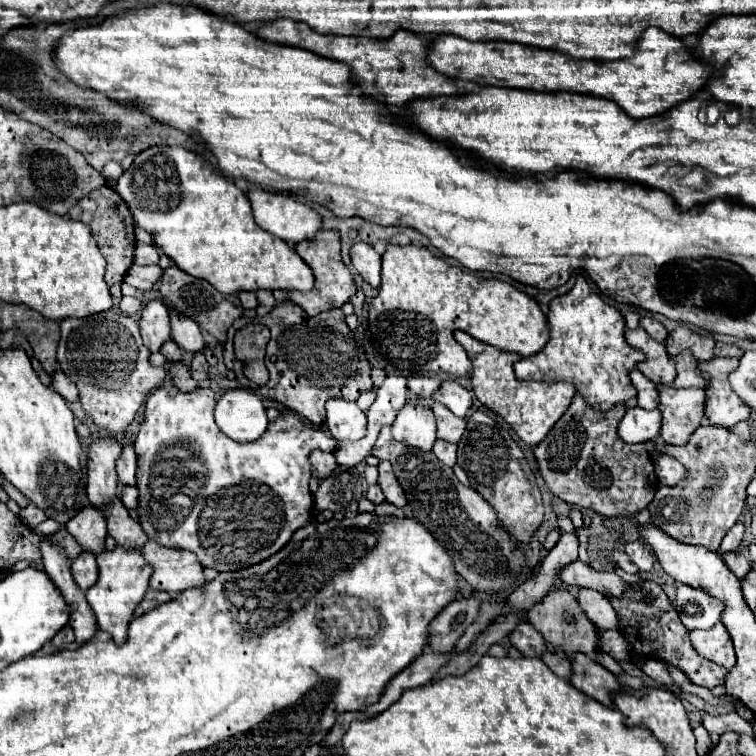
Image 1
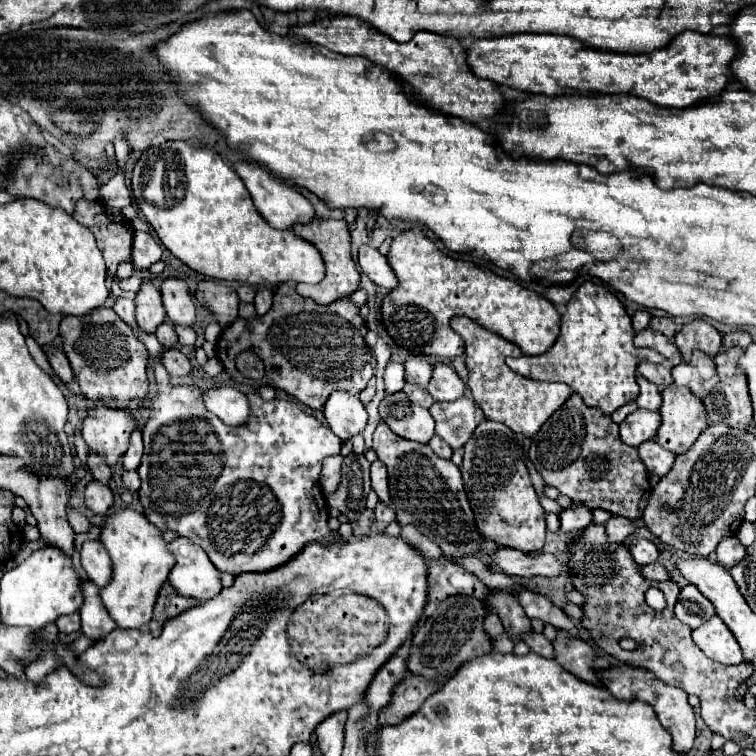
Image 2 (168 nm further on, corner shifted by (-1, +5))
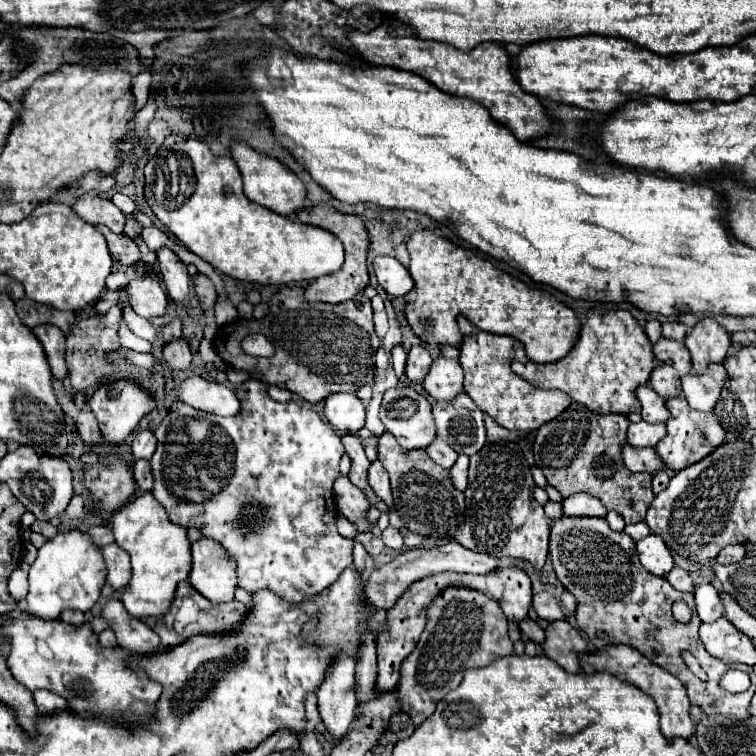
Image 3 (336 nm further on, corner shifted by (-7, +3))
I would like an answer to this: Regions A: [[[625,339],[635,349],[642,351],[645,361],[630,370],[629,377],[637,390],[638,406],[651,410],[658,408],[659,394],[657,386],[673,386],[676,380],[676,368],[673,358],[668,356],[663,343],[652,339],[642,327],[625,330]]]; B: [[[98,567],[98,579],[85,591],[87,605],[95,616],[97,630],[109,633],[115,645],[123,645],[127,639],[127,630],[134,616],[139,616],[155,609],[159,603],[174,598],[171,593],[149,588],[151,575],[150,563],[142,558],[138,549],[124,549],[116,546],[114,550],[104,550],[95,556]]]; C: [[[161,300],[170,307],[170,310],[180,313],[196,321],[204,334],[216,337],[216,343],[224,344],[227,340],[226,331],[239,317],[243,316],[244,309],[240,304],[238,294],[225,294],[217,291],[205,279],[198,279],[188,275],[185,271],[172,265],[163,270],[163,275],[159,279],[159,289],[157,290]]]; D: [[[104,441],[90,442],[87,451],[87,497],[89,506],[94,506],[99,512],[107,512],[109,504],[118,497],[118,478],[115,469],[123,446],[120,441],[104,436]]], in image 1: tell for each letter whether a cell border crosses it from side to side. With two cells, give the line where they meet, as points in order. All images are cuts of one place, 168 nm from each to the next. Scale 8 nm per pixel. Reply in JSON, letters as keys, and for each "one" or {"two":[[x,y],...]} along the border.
{"A":{"two":[[636,366],[649,380],[657,385]]},"B":{"two":[[148,587],[143,597],[135,606],[134,615]]},"C":"one","D":"one"}

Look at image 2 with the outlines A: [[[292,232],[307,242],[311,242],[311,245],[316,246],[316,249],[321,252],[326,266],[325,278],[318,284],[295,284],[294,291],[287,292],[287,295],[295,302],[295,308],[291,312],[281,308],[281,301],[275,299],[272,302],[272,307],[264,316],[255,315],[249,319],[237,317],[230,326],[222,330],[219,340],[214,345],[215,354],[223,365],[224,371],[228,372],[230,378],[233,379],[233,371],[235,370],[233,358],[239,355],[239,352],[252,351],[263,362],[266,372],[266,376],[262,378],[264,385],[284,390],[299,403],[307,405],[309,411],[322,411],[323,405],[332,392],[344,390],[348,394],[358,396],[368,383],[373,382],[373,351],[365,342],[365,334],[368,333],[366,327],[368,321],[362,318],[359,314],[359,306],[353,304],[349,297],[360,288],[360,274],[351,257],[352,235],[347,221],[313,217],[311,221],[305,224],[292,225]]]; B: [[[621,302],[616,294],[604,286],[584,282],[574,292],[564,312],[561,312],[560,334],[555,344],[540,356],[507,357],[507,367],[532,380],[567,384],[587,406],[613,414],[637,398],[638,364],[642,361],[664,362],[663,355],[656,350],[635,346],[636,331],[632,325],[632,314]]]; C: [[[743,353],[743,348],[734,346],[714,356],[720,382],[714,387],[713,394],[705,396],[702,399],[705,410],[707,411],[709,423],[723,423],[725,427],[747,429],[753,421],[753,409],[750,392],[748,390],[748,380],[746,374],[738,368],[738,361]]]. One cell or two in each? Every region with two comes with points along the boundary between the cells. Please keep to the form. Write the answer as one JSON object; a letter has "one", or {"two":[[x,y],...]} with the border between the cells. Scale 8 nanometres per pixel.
{"A":{"two":[[294,290],[302,297],[313,299],[325,305],[340,297],[348,297]]},"B":"one","C":"one"}

